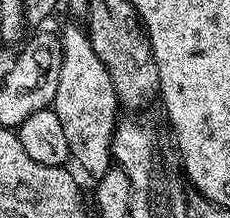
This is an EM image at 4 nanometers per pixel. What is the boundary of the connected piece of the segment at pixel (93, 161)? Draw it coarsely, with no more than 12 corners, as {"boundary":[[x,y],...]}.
{"boundary":[[81,24],[60,29],[60,115],[73,164],[112,168],[118,96]]}

